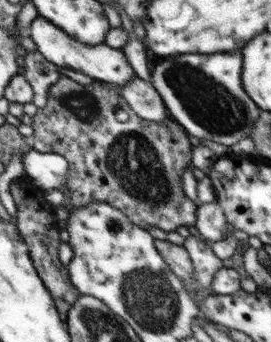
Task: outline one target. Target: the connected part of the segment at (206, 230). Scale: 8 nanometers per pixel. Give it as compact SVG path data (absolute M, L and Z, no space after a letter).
M218 200L210 204L200 204L196 209L195 227L202 238L218 242L232 236L226 229L224 209Z

